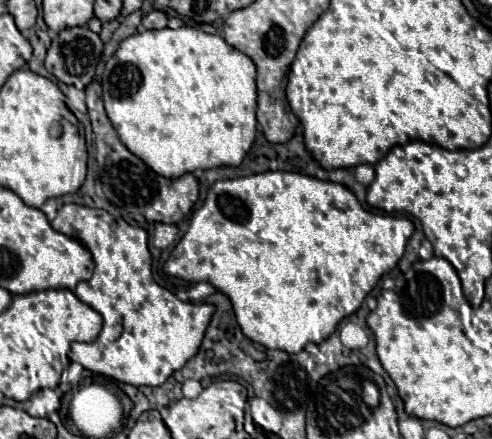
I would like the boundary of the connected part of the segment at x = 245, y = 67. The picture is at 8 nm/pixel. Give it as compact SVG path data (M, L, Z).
M165 27L131 35L107 61L101 87L105 110L119 139L129 151L133 151L133 155L167 179L177 179L195 169L207 170L221 165L237 167L255 141L255 63L247 55L229 47L219 35L193 27Z

